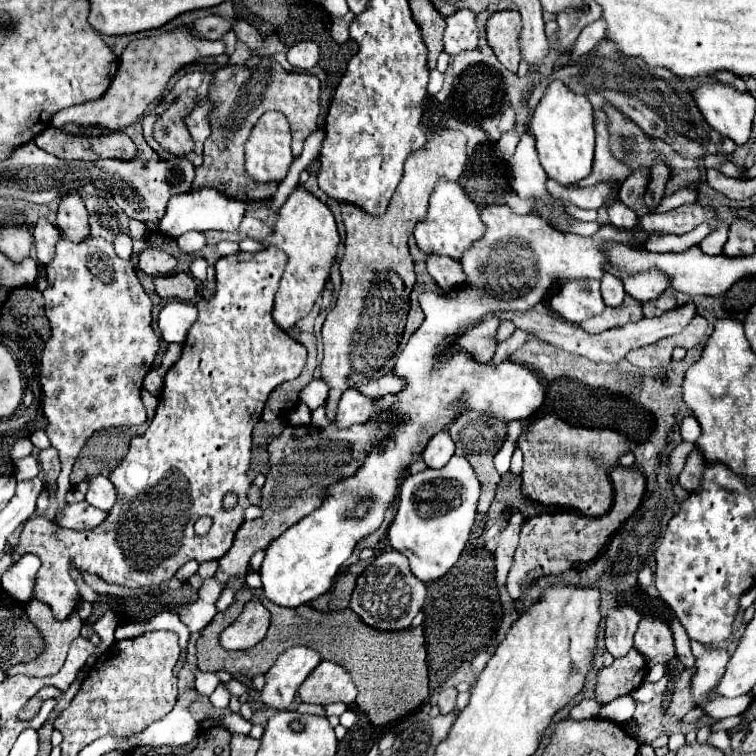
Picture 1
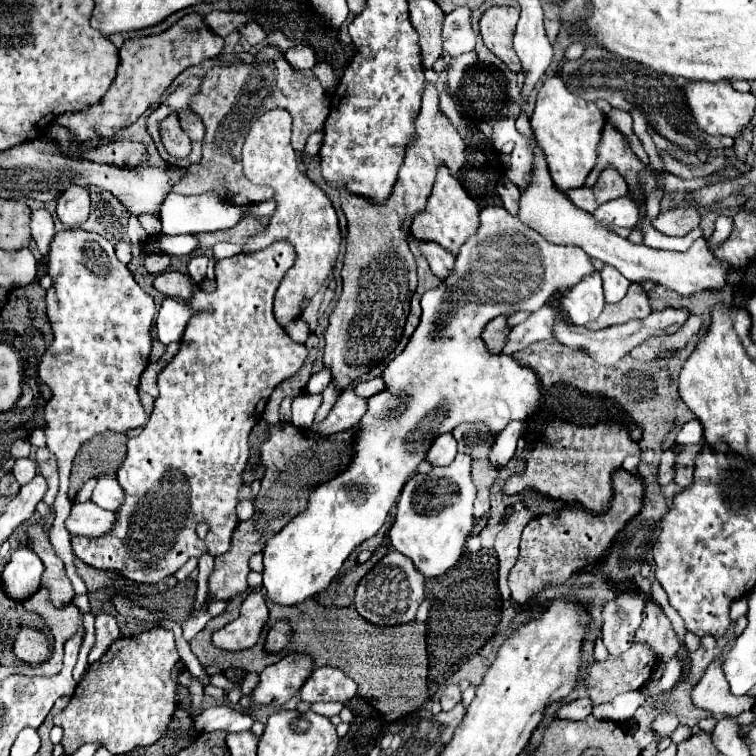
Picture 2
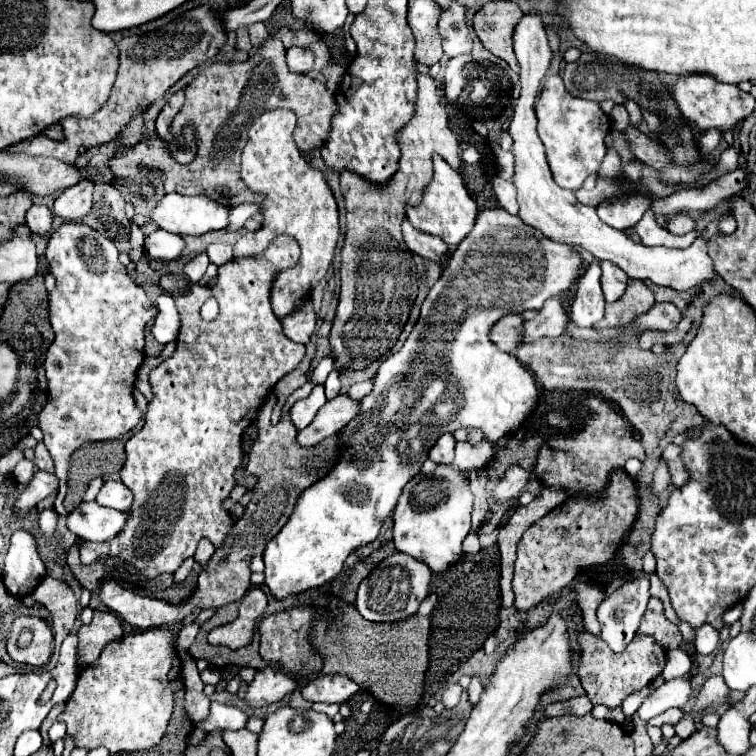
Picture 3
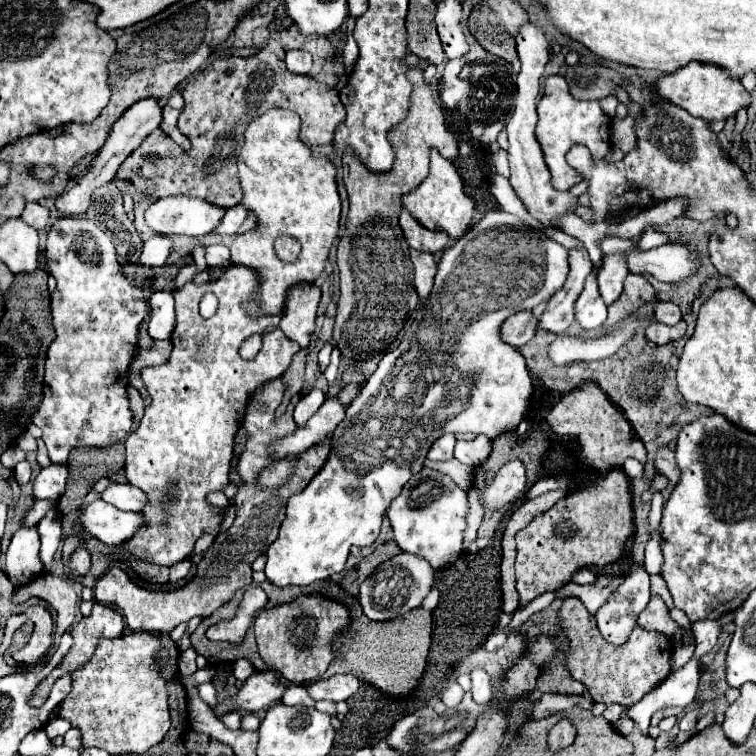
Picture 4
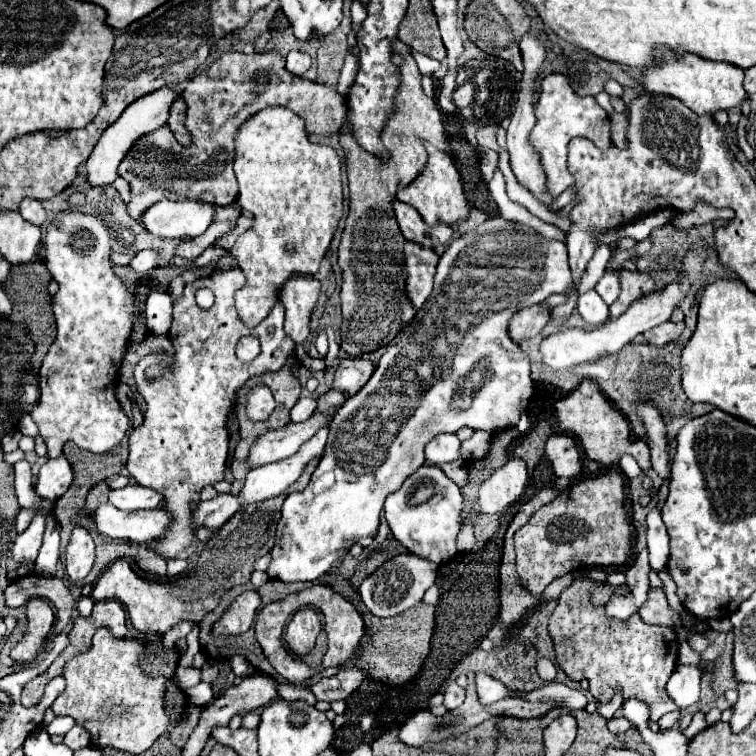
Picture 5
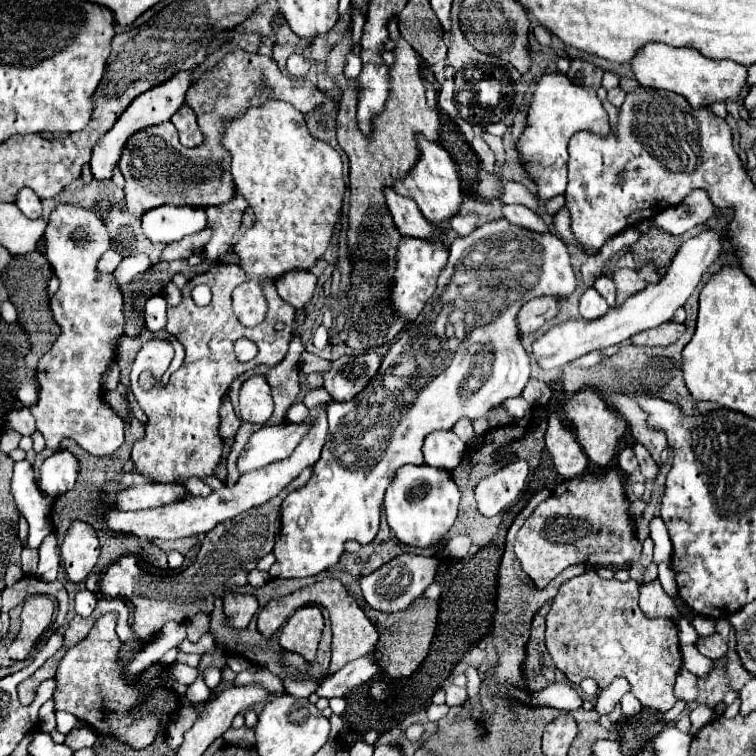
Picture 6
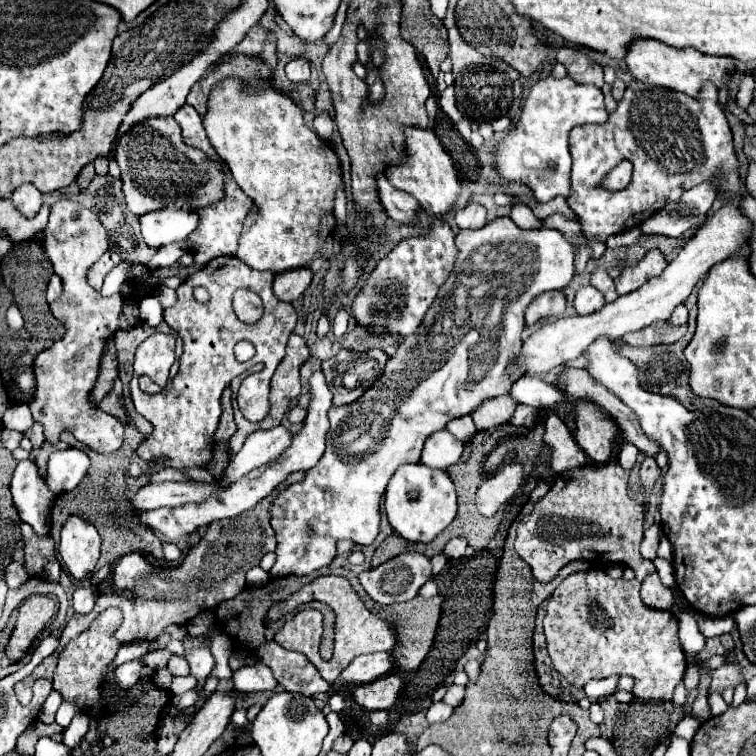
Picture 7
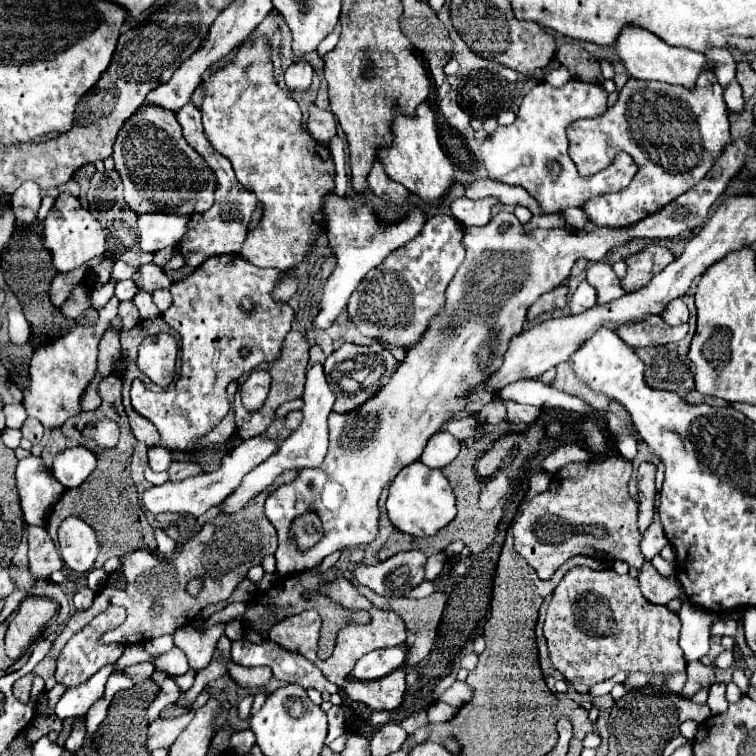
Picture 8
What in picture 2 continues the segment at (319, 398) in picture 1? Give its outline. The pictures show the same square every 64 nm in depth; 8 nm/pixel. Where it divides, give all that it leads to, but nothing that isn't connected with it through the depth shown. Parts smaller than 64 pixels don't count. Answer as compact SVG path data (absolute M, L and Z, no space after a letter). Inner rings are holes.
M322 368L322 370L318 370L318 372L312 374L306 390L308 390L308 394L324 392L324 388L328 386L328 382L330 382L330 370L328 370L328 368Z

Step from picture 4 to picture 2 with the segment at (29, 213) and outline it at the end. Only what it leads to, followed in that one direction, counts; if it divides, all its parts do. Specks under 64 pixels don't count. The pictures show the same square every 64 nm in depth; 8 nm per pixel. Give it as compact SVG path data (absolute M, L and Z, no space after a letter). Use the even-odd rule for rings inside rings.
M38 208L38 210L32 210L32 216L30 216L30 230L32 230L32 238L38 242L38 248L40 252L46 256L48 254L48 246L54 238L54 222L52 222L52 216L46 208Z

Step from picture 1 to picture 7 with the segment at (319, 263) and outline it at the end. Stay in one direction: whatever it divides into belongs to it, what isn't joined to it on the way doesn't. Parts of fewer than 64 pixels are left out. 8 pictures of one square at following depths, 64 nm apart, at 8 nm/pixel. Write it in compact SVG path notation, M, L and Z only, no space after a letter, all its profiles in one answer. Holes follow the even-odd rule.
M228 76L228 78L220 80L220 82L212 88L212 92L210 92L210 96L208 96L208 110L206 110L204 118L202 118L202 122L204 122L204 130L206 130L208 140L210 140L210 144L214 146L214 150L218 152L220 158L224 158L224 160L228 162L228 166L230 166L230 170L232 170L232 176L234 176L234 180L238 182L238 186L240 186L240 188L254 200L254 204L258 206L256 224L254 224L246 234L242 234L236 256L238 256L244 264L248 264L248 266L252 266L252 268L256 268L256 270L270 270L270 272L274 272L274 274L276 274L276 272L284 272L284 270L294 270L294 268L306 266L306 262L310 262L310 260L314 258L314 254L320 250L320 246L324 244L326 236L330 236L330 232L332 232L332 228L334 228L334 192L336 192L336 188L340 186L340 160L338 160L338 156L334 154L334 150L332 150L324 140L320 140L320 138L304 124L302 110L300 110L286 94L282 94L278 88L274 88L268 80L258 80L252 90L244 90L240 78L236 78L236 76ZM238 290L234 294L234 310L236 316L244 322L256 322L262 314L262 302L250 290Z

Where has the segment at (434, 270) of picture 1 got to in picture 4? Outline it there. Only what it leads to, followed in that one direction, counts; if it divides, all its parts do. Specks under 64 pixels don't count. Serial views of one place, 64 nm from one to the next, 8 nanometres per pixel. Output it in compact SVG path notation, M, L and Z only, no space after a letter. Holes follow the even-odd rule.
M402 208L400 212L400 228L404 232L404 238L410 248L424 250L424 252L438 252L444 250L450 244L450 236L440 230L428 230L424 228L408 210Z

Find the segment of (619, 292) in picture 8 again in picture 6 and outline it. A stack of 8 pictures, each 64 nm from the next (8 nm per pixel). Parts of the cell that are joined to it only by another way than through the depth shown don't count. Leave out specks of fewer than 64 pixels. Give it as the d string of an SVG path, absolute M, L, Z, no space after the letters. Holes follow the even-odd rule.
M606 274L598 276L596 282L594 282L594 288L606 298L606 302L608 302L610 306L616 304L616 286L614 286L614 282L612 282L610 276L606 276Z

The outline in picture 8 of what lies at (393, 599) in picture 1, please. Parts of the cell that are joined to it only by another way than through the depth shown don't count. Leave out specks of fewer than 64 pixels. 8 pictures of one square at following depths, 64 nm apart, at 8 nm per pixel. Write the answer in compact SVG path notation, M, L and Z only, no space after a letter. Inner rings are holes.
M418 550L400 552L374 566L356 564L354 578L380 596L404 596L424 580L426 554Z

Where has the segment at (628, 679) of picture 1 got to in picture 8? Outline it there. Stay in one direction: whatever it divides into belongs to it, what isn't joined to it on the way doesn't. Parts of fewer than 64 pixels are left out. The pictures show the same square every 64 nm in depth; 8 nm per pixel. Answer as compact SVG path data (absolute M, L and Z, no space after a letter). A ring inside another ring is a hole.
M574 566L556 586L544 620L544 636L550 650L550 660L578 692L588 692L592 686L612 678L616 672L672 672L684 670L686 662L678 646L680 618L666 606L648 602L638 586L638 578L620 576L614 570L592 570Z

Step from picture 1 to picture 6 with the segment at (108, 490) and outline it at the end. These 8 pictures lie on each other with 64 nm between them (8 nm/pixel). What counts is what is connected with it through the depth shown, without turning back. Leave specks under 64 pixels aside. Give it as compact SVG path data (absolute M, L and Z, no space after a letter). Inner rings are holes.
M150 482L142 486L132 486L122 490L116 496L116 508L118 510L144 510L144 508L156 508L166 506L178 500L184 500L188 496L188 490L180 484L168 482Z

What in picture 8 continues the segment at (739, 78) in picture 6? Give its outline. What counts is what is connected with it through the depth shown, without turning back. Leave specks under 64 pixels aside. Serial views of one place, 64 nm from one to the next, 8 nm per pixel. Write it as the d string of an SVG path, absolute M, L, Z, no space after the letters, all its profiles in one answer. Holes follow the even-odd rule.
M624 26L618 34L618 40L614 44L616 54L620 56L622 64L630 72L632 78L640 80L660 80L666 84L682 84L692 88L696 84L696 76L702 68L712 68L702 56L702 52L694 52L688 48L674 48L666 42L662 42L656 34L640 28L640 26Z

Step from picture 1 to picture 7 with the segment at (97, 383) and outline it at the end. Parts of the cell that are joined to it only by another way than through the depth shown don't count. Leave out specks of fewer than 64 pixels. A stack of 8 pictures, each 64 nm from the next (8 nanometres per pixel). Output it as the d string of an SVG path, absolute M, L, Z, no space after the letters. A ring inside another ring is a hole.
M62 198L52 206L50 220L44 230L44 248L54 272L64 282L64 294L52 302L50 308L52 314L66 326L66 334L62 340L54 342L48 350L36 356L36 388L32 400L28 402L32 418L44 426L44 436L48 442L56 442L62 430L72 430L80 442L102 454L120 448L122 424L114 416L90 406L88 394L98 376L104 342L118 330L118 316L124 300L120 294L102 298L100 292L86 282L86 272L108 250L108 246L108 234L92 210L68 198Z

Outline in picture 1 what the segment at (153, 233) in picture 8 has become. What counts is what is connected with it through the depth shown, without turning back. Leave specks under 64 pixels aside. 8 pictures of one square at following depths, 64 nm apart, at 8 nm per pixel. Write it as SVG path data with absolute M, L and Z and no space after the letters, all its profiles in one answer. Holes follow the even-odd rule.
M204 188L204 190L194 190L188 194L176 194L170 198L166 212L160 220L160 232L166 236L182 236L184 232L196 230L196 232L206 232L206 230L236 230L242 216L244 216L244 202L228 200L224 194L220 194L214 188Z

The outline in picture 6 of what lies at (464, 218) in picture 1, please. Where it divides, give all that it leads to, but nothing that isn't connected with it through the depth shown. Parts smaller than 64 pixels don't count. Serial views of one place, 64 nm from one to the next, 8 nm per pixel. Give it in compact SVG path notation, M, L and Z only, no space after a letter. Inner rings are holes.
M418 136L416 142L418 142L420 156L418 156L416 164L412 166L412 170L406 174L406 178L398 178L394 182L394 190L402 196L416 200L416 204L420 206L420 210L428 222L442 222L442 220L454 216L462 202L462 186L460 186L458 170L456 170L454 160L450 158L450 154L438 142L432 142L424 136Z

